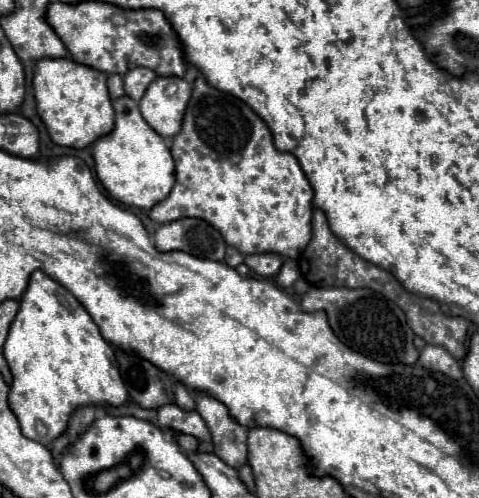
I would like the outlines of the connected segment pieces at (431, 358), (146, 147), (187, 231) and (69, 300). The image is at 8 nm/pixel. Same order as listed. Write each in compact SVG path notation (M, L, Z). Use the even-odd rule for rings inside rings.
M424 346L418 360L426 370L448 374L450 378L462 378L462 366L442 346Z
M122 96L114 102L116 126L114 130L94 142L94 162L96 178L108 194L126 204L150 210L156 202L162 202L174 186L174 160L164 140L144 122L138 102Z
M180 218L170 224L162 224L154 234L156 248L160 252L182 250L198 258L224 260L224 238L222 234L200 218Z
M36 270L30 276L28 288L20 300L20 310L4 344L4 358L12 370L12 386L8 394L10 408L18 416L22 434L44 446L48 446L68 428L68 420L76 408L102 404L120 406L128 400L128 390L124 390L120 370L116 370L114 348L102 338L98 326L82 304L42 270Z

